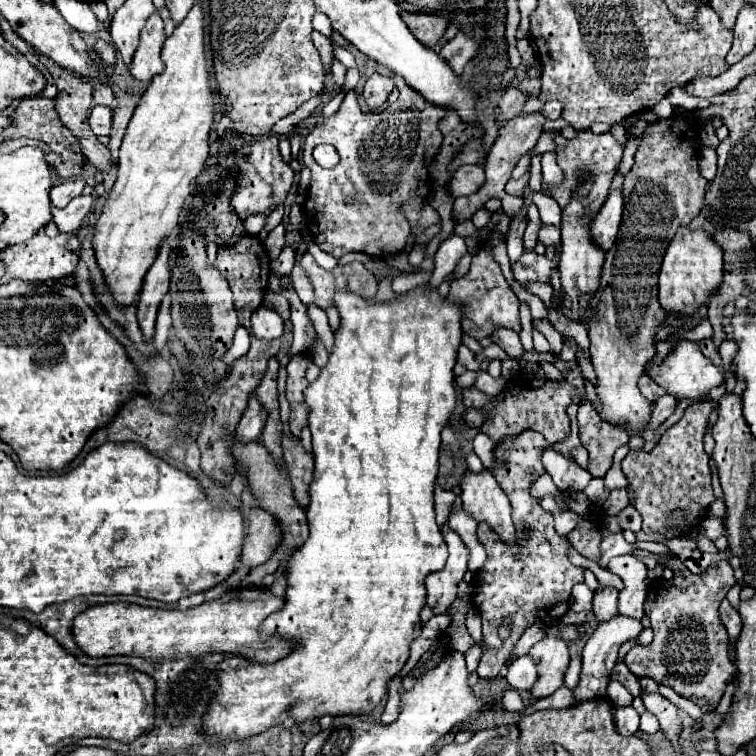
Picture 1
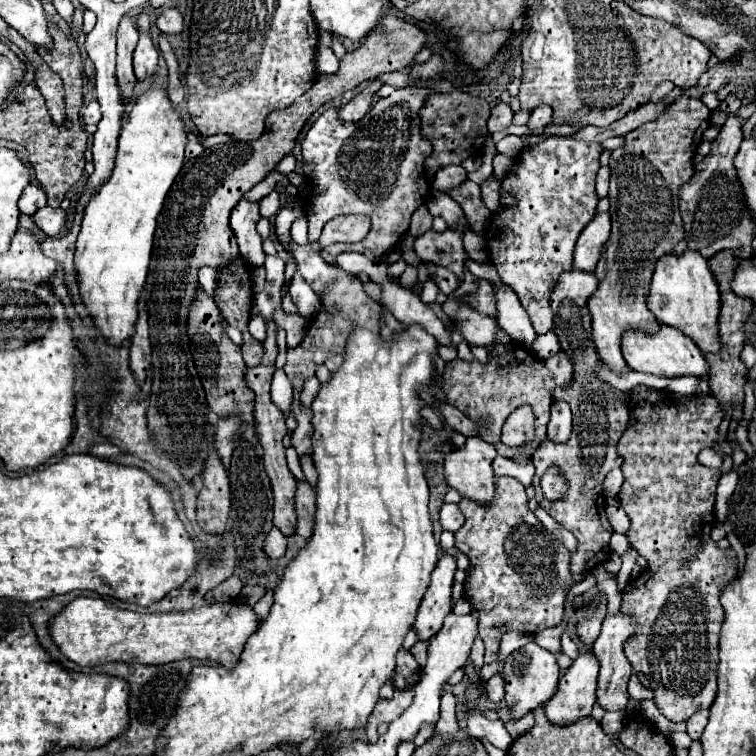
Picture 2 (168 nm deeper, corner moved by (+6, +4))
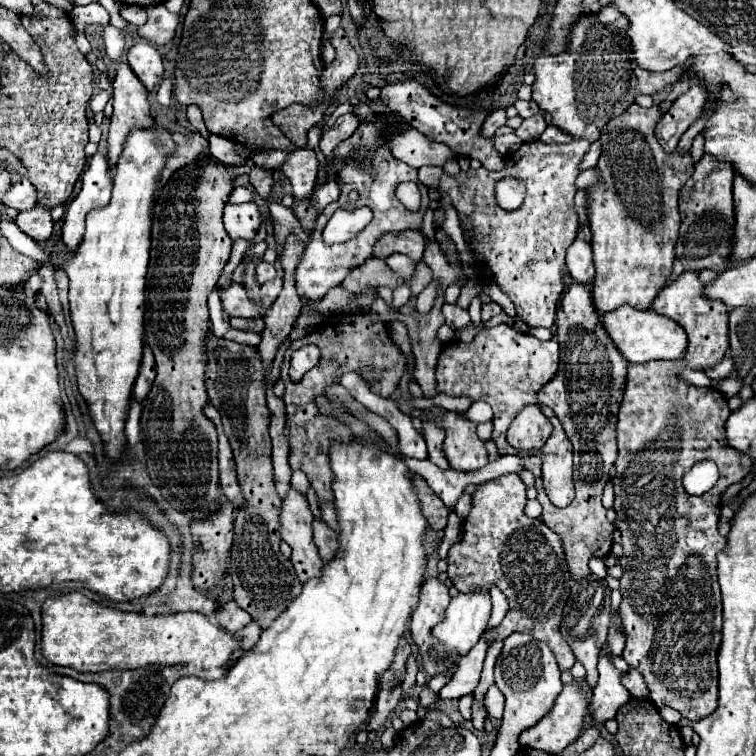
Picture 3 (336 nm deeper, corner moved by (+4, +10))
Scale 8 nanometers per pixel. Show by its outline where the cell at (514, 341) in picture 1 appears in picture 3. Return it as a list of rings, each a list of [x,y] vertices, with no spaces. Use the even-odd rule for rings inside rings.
[[[443,304],[443,316],[445,316],[445,324],[451,326],[453,330],[461,330],[471,326],[471,318],[469,312],[465,308],[459,308],[457,304]]]

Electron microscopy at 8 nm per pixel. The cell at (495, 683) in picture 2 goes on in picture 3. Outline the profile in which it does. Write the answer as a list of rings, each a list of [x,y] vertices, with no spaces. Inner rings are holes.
[[[493,684],[489,688],[489,692],[485,694],[485,706],[487,706],[487,712],[495,718],[501,718],[503,716],[503,704],[505,704],[505,696],[499,692],[499,688]]]

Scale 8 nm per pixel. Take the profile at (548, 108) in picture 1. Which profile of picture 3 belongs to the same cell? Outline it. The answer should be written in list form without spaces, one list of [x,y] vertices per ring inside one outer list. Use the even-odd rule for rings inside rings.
[[[535,114],[527,120],[523,120],[523,124],[515,130],[515,134],[523,140],[523,142],[531,142],[531,140],[539,140],[539,136],[543,134],[543,130],[547,128],[543,114]]]

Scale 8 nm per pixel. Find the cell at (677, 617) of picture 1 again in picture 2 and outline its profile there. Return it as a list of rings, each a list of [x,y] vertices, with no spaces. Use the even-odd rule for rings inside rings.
[[[635,386],[629,392],[629,410],[631,410],[631,418],[635,418],[635,424],[629,424],[627,430],[623,432],[623,436],[619,438],[617,450],[619,456],[623,458],[623,486],[619,490],[619,502],[625,508],[629,520],[631,520],[631,528],[627,530],[627,540],[631,544],[631,548],[635,548],[639,552],[639,556],[643,556],[649,562],[649,568],[643,570],[643,574],[637,580],[631,580],[627,584],[627,592],[623,592],[623,604],[621,604],[621,612],[633,616],[633,620],[637,622],[635,626],[635,634],[625,642],[623,652],[627,656],[627,660],[631,662],[635,672],[643,672],[649,678],[651,690],[653,690],[653,702],[659,708],[659,712],[669,718],[671,722],[687,722],[697,710],[701,708],[711,708],[715,694],[717,694],[717,664],[719,664],[719,630],[723,624],[723,606],[719,602],[719,594],[723,590],[725,584],[729,584],[729,580],[733,580],[737,576],[737,554],[731,548],[721,550],[717,546],[717,542],[711,540],[711,530],[715,526],[715,514],[713,514],[713,506],[715,506],[715,488],[717,482],[721,478],[719,470],[713,468],[705,468],[698,462],[698,454],[704,448],[713,448],[715,443],[719,443],[724,453],[732,456],[732,449],[729,447],[726,439],[719,437],[719,424],[723,420],[723,410],[717,402],[715,396],[707,394],[707,396],[681,396],[675,392],[667,392],[667,390],[651,390],[647,386]]]

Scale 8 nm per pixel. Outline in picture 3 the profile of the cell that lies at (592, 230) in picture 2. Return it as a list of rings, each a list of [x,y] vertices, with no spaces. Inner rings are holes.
[[[577,238],[569,248],[567,248],[567,268],[573,276],[573,280],[579,280],[583,284],[589,284],[595,276],[595,266],[591,260],[591,244],[585,242],[583,238]]]

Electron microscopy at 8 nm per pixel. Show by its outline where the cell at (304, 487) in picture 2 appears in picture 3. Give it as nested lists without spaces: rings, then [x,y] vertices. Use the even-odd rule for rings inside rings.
[[[321,518],[313,520],[313,540],[315,546],[319,548],[319,554],[323,560],[331,560],[331,556],[337,550],[337,532],[327,526]]]

